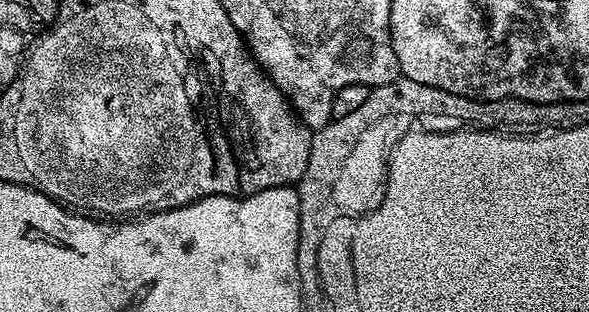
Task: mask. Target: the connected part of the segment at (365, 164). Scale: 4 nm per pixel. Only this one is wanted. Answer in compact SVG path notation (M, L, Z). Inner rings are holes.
M411 115L384 116L383 120L376 120L362 134L358 134L348 154L342 158L342 165L330 190L330 202L336 200L336 220L368 215L381 204L386 191L386 168L390 165L390 153L399 140L410 133L415 122Z

